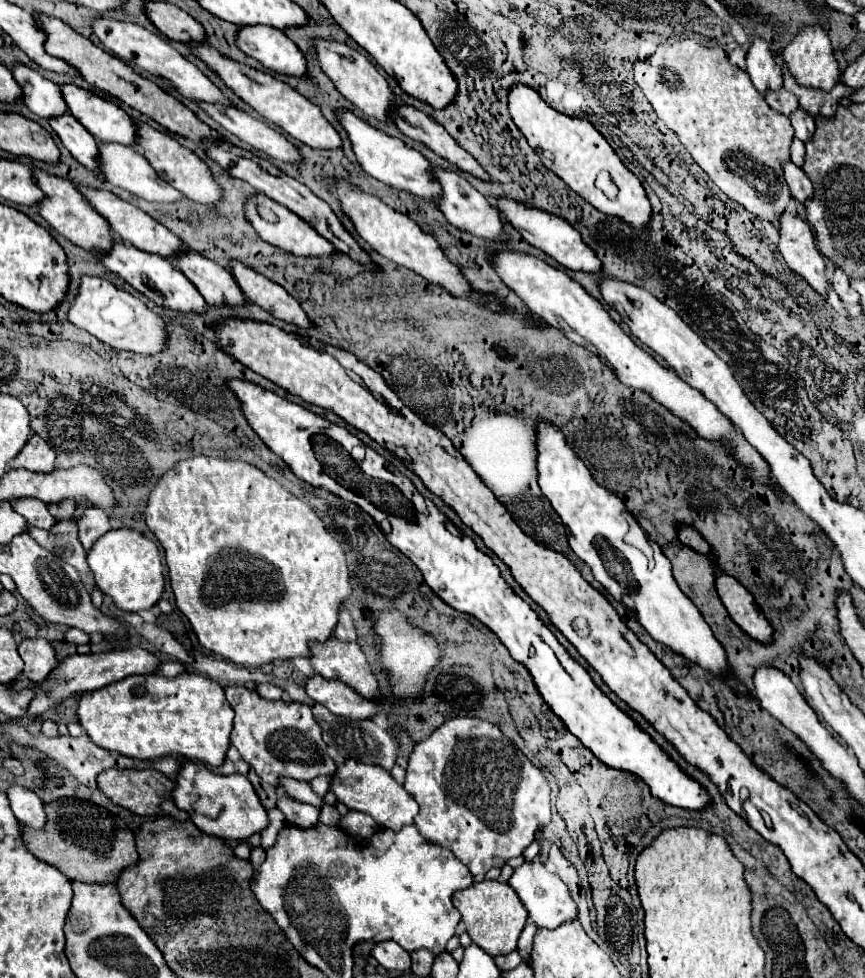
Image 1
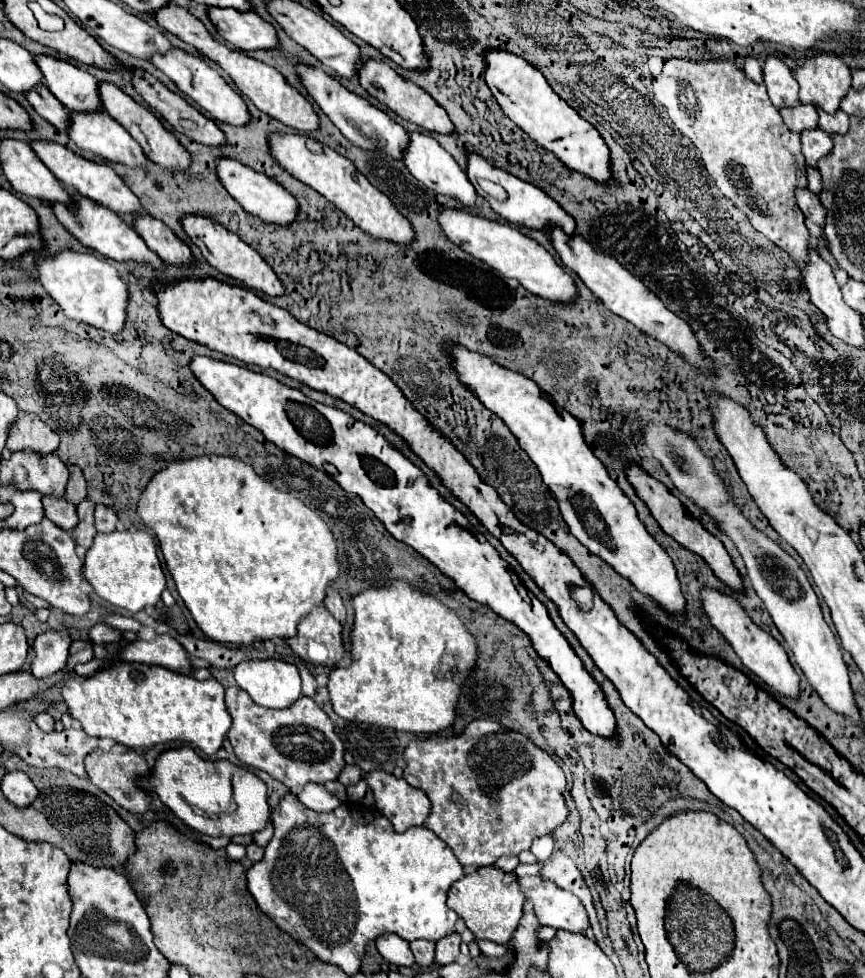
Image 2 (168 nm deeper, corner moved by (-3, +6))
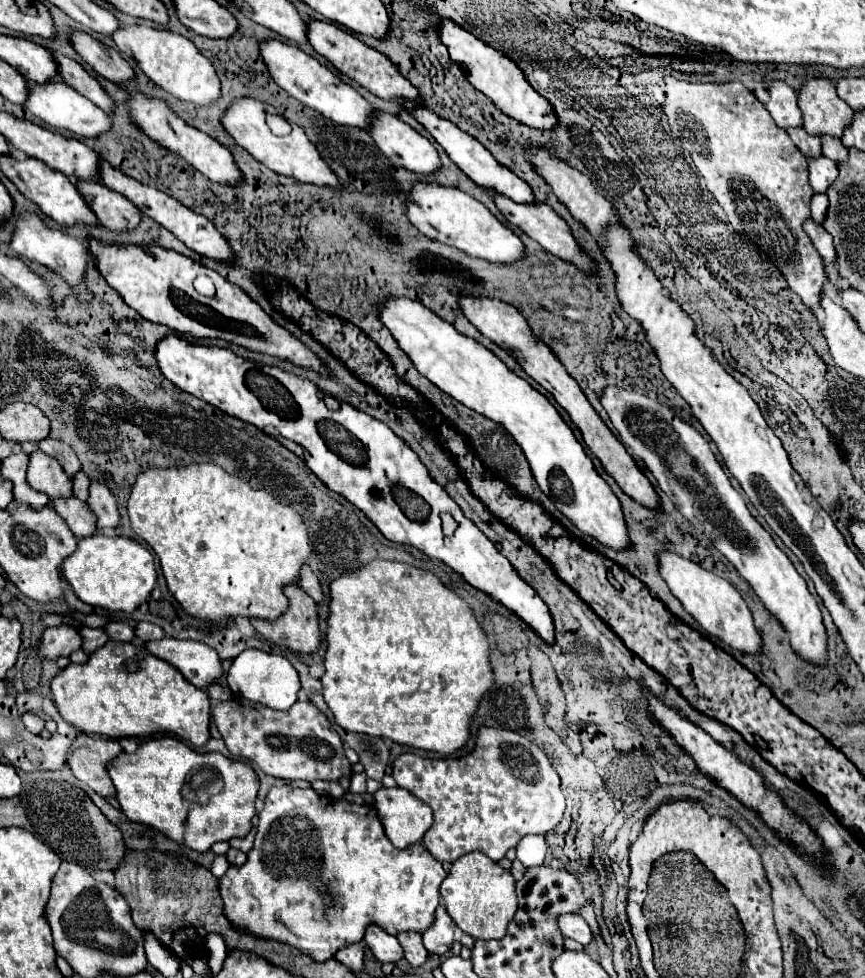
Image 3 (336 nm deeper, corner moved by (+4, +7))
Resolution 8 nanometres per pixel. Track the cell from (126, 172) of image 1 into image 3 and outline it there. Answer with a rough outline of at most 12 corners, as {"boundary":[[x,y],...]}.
{"boundary":[[29,83],[29,109],[55,129],[97,139],[105,111],[67,83]]}

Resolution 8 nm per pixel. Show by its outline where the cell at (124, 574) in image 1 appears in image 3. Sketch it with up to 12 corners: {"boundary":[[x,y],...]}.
{"boundary":[[91,535],[63,563],[81,601],[133,613],[157,581],[147,547]]}

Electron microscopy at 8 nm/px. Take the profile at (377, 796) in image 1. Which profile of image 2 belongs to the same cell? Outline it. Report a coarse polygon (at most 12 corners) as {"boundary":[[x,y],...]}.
{"boundary":[[386,772],[366,776],[396,832],[422,826],[428,796]]}

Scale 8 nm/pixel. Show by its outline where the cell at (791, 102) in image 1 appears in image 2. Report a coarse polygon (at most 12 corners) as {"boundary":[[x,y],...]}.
{"boundary":[[798,104],[780,110],[792,132],[818,128],[814,106]]}

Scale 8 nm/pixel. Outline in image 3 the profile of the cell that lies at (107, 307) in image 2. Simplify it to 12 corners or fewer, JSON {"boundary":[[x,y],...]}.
{"boundary":[[19,217],[11,247],[61,275],[79,303],[91,255],[81,241]]}

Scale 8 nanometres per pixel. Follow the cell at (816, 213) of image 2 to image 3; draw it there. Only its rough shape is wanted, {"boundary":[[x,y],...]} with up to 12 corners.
{"boundary":[[805,219],[809,233],[819,255],[829,263],[835,261],[833,241],[825,227]]}

